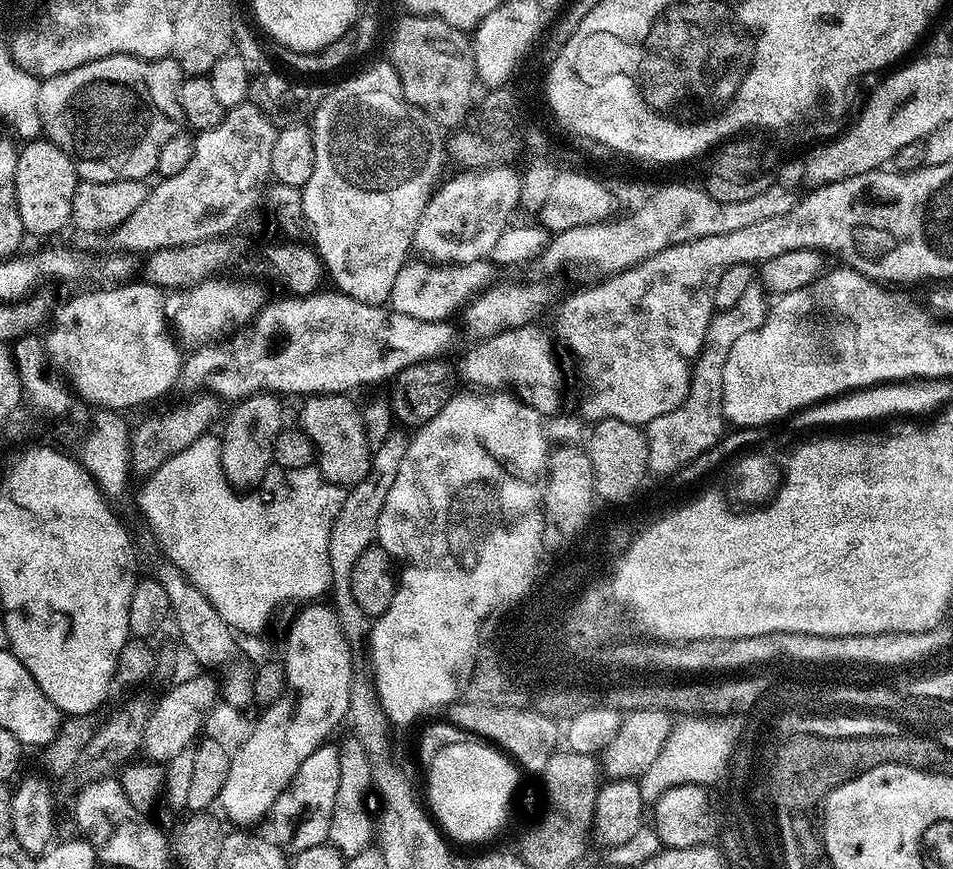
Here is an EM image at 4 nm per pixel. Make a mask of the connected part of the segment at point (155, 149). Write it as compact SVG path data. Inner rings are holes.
M107 56L86 62L74 70L40 81L38 114L43 135L74 162L80 180L118 182L147 181L158 166L158 154L174 134L185 131L180 105L182 69L176 60L143 60L137 56Z

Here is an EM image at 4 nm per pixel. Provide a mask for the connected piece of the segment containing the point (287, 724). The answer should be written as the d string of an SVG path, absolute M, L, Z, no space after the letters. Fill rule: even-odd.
M312 602L307 606L301 607L300 613L296 616L296 621L288 628L288 641L285 642L284 656L282 655L282 663L284 666L284 673L286 674L286 682L288 687L284 690L284 696L278 698L278 702L274 702L270 707L263 709L259 714L260 717L256 716L254 720L253 733L250 738L247 739L245 744L241 746L236 752L232 753L232 761L230 762L230 774L226 774L226 786L222 786L220 791L220 798L218 801L219 807L224 807L224 812L233 820L233 825L236 826L252 826L255 820L263 821L267 817L270 806L274 806L275 800L278 798L278 794L282 794L282 790L286 790L286 786L290 786L290 782L294 778L294 774L298 774L298 766L302 766L302 762L306 762L306 758L310 758L310 754L314 754L314 750L318 750L323 744L329 743L332 731L335 730L339 724L345 723L348 715L348 707L350 706L350 686L352 685L352 651L350 646L346 642L346 638L342 634L342 626L340 625L340 619L336 613L335 607L331 603L325 602Z

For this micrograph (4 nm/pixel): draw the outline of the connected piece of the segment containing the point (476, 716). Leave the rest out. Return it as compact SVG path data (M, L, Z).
M464 700L453 703L447 709L446 719L449 724L466 730L469 737L491 742L513 761L518 762L523 771L525 768L526 771L536 774L543 773L544 767L558 750L559 744L556 743L562 740L561 725L555 719L543 716L533 709L512 709L510 705L474 705Z

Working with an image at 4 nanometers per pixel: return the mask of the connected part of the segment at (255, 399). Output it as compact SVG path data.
M255 392L252 396L247 396L244 400L235 405L232 413L227 413L223 421L222 429L219 433L220 449L222 450L222 470L226 478L232 483L232 487L237 490L251 490L260 483L260 479L273 467L272 455L274 454L274 438L286 427L284 420L284 408L280 405L281 397L270 392Z

